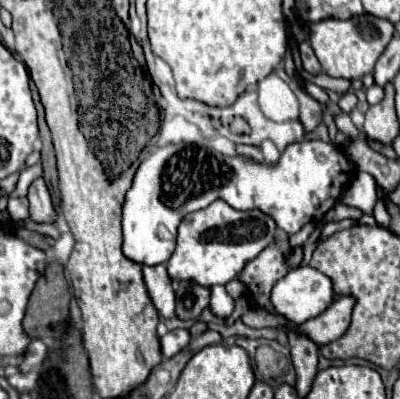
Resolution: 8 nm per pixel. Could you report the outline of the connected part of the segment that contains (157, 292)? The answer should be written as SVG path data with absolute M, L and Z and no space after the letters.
M143 265L143 277L145 277L149 297L157 307L157 311L165 319L175 317L175 293L171 287L171 279L167 277L165 265L153 265L153 267Z

